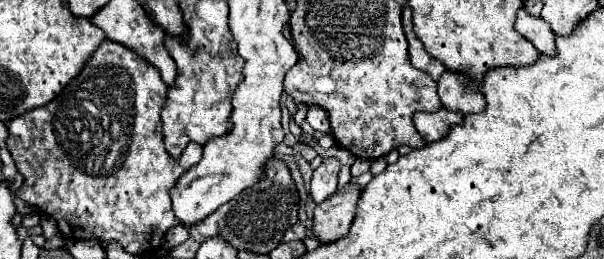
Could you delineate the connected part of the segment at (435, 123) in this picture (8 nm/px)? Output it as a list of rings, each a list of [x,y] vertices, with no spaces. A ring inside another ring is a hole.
[[[444,106],[436,112],[416,112],[414,114],[414,126],[426,142],[440,140],[448,132],[450,124],[462,124],[462,120],[464,120],[464,114],[452,112]]]

